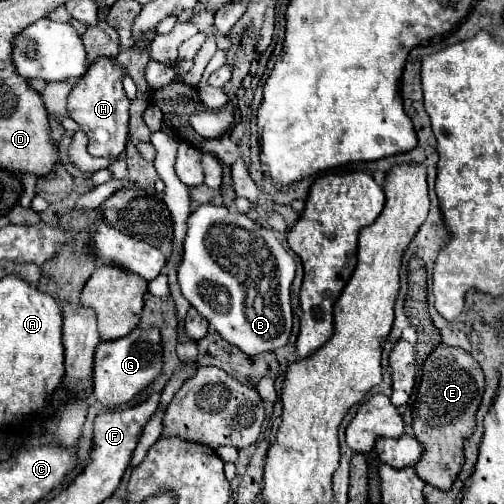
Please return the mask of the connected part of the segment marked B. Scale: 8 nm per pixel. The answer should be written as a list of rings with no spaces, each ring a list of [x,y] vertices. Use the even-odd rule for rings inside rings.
[[[200,205],[188,217],[188,233],[184,241],[184,259],[178,267],[178,283],[182,295],[192,307],[208,319],[210,327],[228,343],[242,349],[246,355],[260,355],[284,347],[292,333],[290,285],[294,281],[296,263],[292,255],[276,239],[274,231],[258,225],[242,213],[230,211],[224,205]]]

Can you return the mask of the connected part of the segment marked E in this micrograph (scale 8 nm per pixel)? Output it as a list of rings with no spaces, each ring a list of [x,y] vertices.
[[[438,345],[434,353],[426,357],[422,365],[422,379],[418,395],[412,407],[414,437],[424,445],[424,453],[416,463],[416,473],[424,483],[430,483],[442,491],[450,491],[464,465],[464,439],[476,427],[474,415],[484,391],[484,375],[474,357],[458,347]]]

